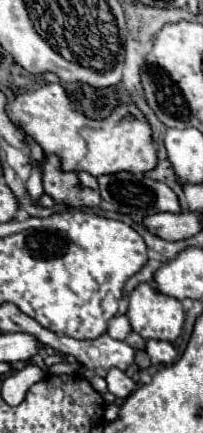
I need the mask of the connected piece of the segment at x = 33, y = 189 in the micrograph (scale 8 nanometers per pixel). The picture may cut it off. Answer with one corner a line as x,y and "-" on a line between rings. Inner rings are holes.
34,164
34,170
32,170
30,178
28,178
26,190
28,190
28,194
30,194
32,202
34,202
34,204
38,204
40,196
44,194
44,188
42,188
42,174
40,174
40,164

